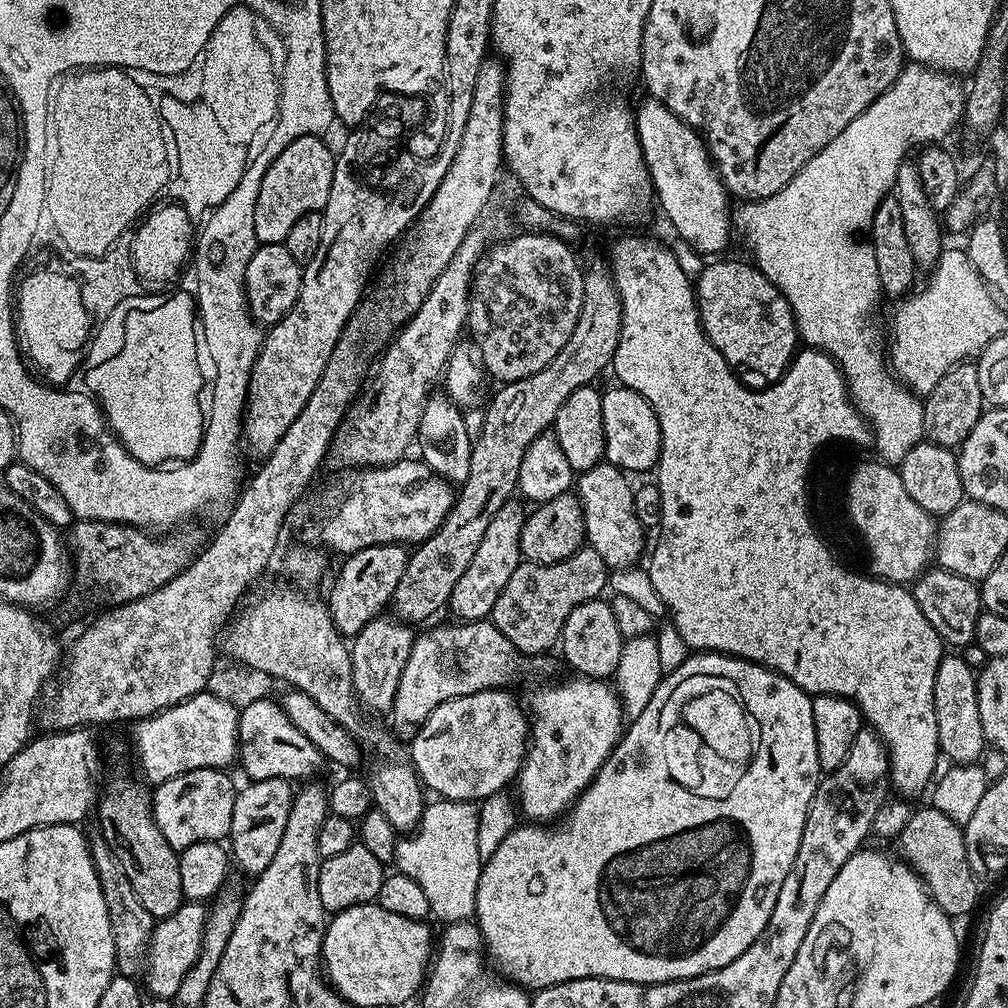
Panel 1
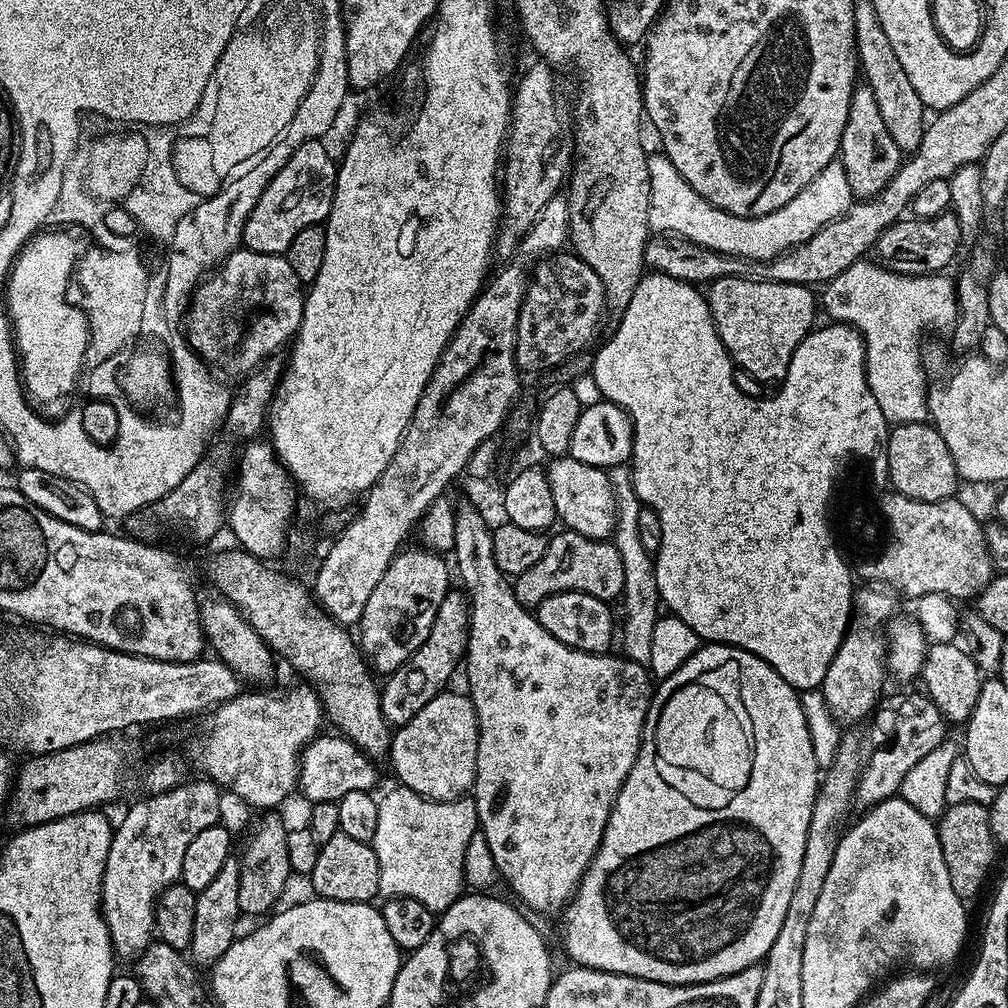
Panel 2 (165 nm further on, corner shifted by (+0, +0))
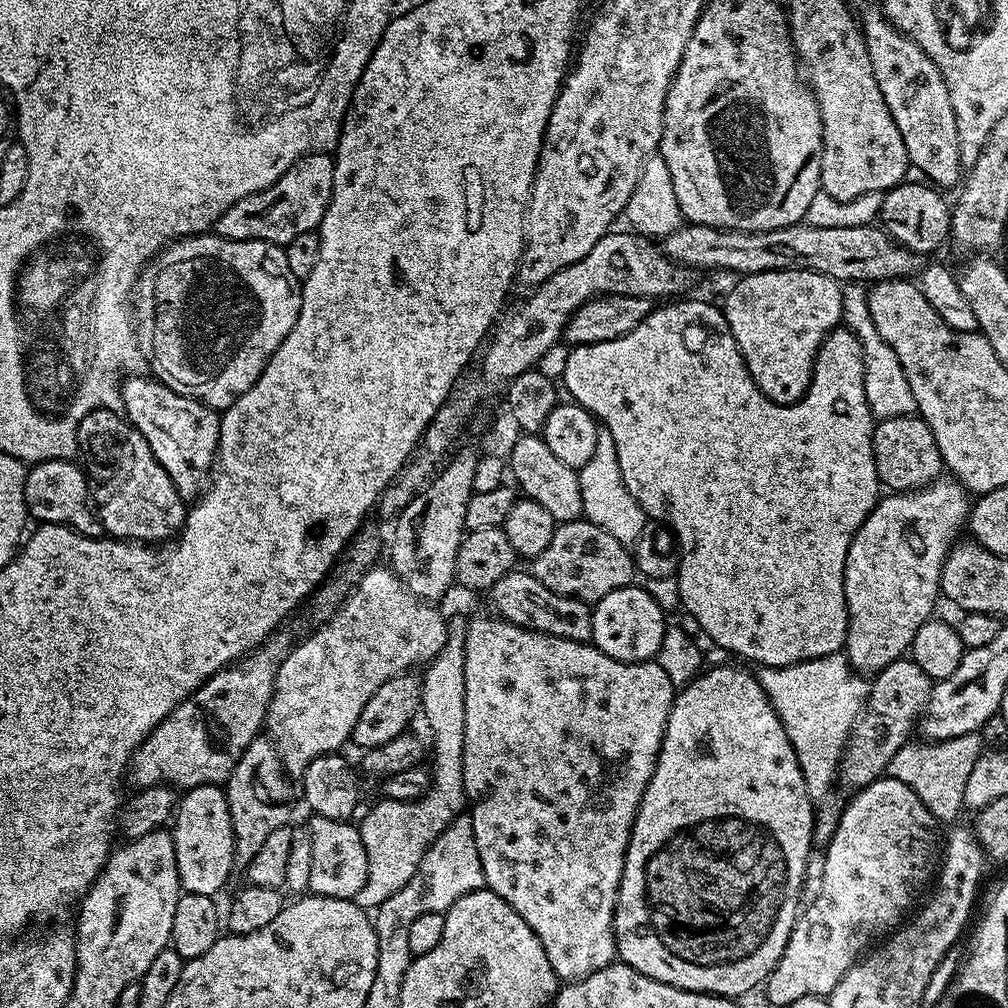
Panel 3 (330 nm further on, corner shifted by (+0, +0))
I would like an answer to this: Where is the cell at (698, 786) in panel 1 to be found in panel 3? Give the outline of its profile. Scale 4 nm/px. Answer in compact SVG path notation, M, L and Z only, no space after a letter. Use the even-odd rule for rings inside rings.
M731 663L709 667L709 672L701 671L691 683L685 684L675 693L656 759L656 769L642 794L642 802L632 823L620 879L620 893L612 919L612 933L616 936L617 957L634 970L687 992L709 992L712 996L741 998L751 988L758 987L763 980L765 983L771 977L776 963L786 950L792 927L796 925L799 891L802 890L804 876L807 874L808 852L814 847L814 801L806 790L794 746L759 679L753 673L751 676L744 668L732 667Z

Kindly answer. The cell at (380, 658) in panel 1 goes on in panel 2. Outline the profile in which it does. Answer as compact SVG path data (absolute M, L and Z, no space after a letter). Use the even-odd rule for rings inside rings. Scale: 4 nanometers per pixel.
M408 546L396 553L385 573L382 574L382 578L371 591L359 620L358 647L373 673L391 674L394 670L398 670L398 666L402 666L408 661L414 654L414 650L418 650L418 646L422 646L422 642L426 642L426 634L430 634L430 626L434 626L434 614L438 614L438 606L442 606L442 598L446 598L446 594L450 591L450 584L448 584L449 561L447 564L444 561L447 559L441 553L434 552L427 546L419 547L409 548Z

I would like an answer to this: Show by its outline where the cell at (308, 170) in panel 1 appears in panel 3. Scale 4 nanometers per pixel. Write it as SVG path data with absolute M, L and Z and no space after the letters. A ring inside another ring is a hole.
M311 152L298 158L266 190L242 198L216 223L214 232L227 240L265 240L271 244L289 244L298 234L317 231L328 209L334 186L334 160L327 152Z

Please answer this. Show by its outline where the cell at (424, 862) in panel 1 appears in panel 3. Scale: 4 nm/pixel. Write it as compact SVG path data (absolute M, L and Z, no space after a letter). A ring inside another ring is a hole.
M456 612L447 617L448 640L444 649L430 661L427 661L426 669L422 674L420 686L420 707L422 720L428 723L432 731L432 744L436 750L436 769L431 769L432 785L428 787L428 793L416 800L390 800L380 798L380 801L364 816L364 821L359 821L358 827L362 834L362 846L366 846L366 858L370 862L370 874L366 874L366 886L358 890L356 905L365 910L375 910L382 902L386 902L398 890L402 890L410 878L414 878L416 867L420 865L420 859L426 854L426 850L450 826L455 816L461 815L466 808L464 795L464 735L466 734L466 630L469 617Z

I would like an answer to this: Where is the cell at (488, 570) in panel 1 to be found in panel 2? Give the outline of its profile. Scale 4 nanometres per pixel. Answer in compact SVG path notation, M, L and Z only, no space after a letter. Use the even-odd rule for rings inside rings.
M450 590L446 598L442 598L442 606L438 606L438 614L434 614L434 626L430 626L430 634L426 634L426 642L414 650L414 654L398 670L394 670L380 688L380 705L382 714L390 726L408 724L426 702L430 702L435 696L440 695L449 687L448 679L456 672L456 667L461 667L468 651L468 597L463 591Z

